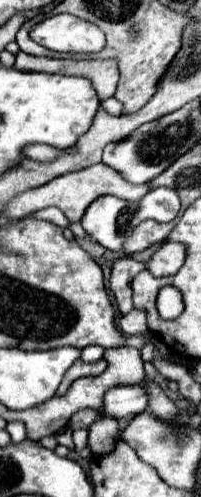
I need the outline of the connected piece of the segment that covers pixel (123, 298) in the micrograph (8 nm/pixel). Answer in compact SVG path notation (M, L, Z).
M119 258L113 264L111 272L111 292L115 294L117 306L121 314L129 314L133 310L133 290L131 280L145 268L145 264L135 262L133 258Z

